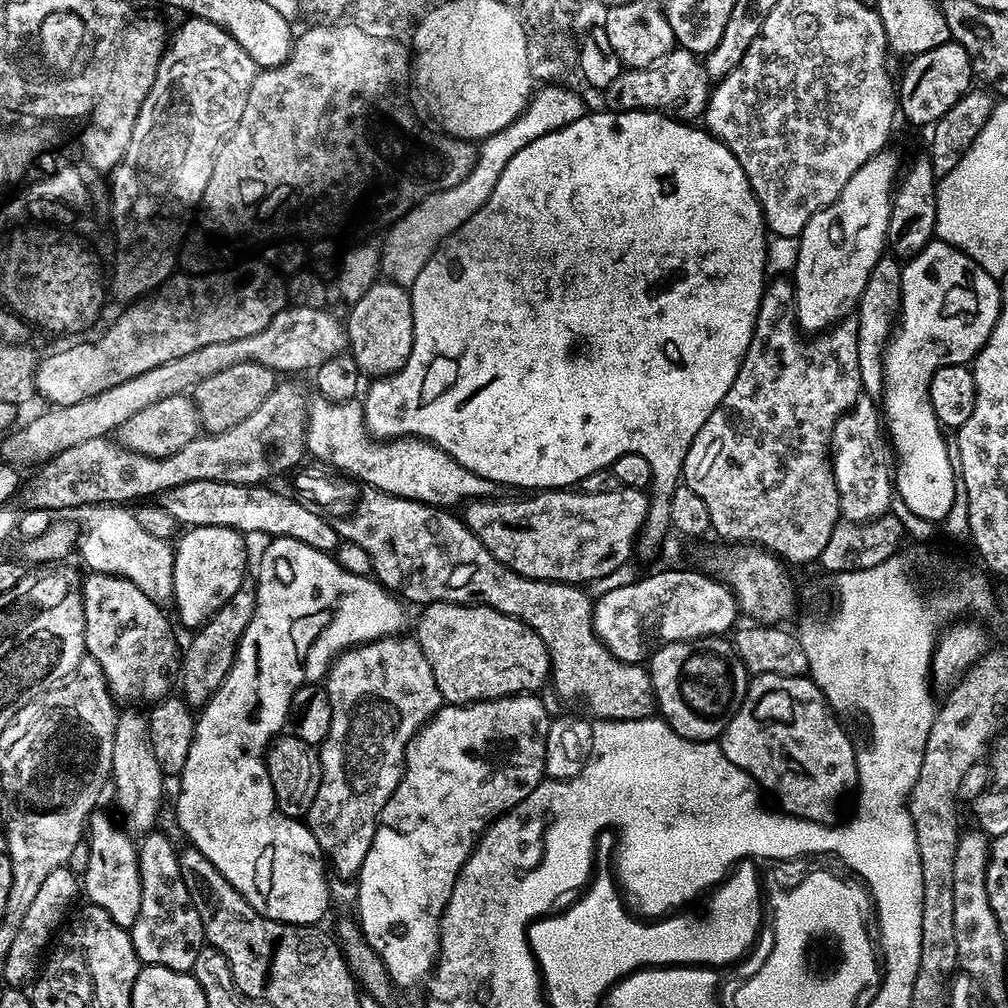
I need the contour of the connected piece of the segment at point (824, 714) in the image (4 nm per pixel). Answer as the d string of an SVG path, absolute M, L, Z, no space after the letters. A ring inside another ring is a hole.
M753 675L749 679L742 706L724 727L718 743L734 766L750 774L767 795L769 792L778 803L784 804L780 806L787 815L800 820L812 820L816 824L832 824L839 817L836 815L847 802L848 795L850 800L858 788L857 749L852 748L851 738L844 733L843 726L836 719L837 713L828 704L822 690L807 675Z

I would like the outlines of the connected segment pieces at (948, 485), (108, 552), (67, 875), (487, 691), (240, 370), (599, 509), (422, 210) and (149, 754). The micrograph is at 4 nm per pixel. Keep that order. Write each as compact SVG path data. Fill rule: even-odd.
M932 239L918 255L903 265L898 327L884 345L882 416L886 421L890 448L895 456L895 491L902 502L910 508L911 513L917 515L919 519L944 522L954 504L955 488L958 483L958 468L950 455L949 441L948 444L944 441L945 433L934 414L934 406L930 406L928 383L932 375L942 366L968 364L975 360L984 343L990 338L999 313L1000 284L997 277L989 274L983 266L975 264L966 253L944 240Z
M115 503L80 508L78 515L82 531L78 536L78 556L80 552L85 569L126 578L134 582L134 586L138 586L138 590L142 590L146 598L161 606L167 605L172 600L174 586L173 545L167 540L146 534L146 530L138 526L135 513L127 510L127 507L117 506Z
M68 866L54 870L54 874L49 874L46 882L42 882L38 890L38 898L34 898L30 910L26 910L26 918L22 918L22 926L18 934L14 934L10 954L6 954L6 962L2 966L5 985L24 990L35 981L42 967L42 957L49 945L53 943L58 929L65 923L69 915L68 907L71 906L76 892L78 896L78 876Z
M434 602L423 605L420 621L416 624L414 639L420 643L422 654L426 654L426 662L430 662L430 670L434 670L434 682L438 682L441 701L449 704L476 704L480 700L497 700L503 696L517 694L536 694L543 684L550 680L548 651L521 620L510 618L498 610L488 608L484 604L451 604L450 602Z
M238 362L238 366L229 366L226 370L218 370L218 374L210 374L210 378L202 378L190 392L196 402L201 429L211 434L237 426L270 397L277 383L278 373L258 362Z
M622 486L610 494L586 494L579 490L540 490L525 496L528 496L525 500L474 500L462 512L462 519L468 529L483 542L486 550L490 550L492 557L505 564L511 572L529 576L531 580L551 580L584 586L602 578L602 574L618 570L618 566L633 559L632 552L634 556L640 528L648 513L649 497L641 489Z
M548 82L542 86L545 88L537 87L533 91L528 105L525 106L524 112L518 118L514 118L514 122L510 122L510 126L506 126L495 132L493 136L485 138L480 145L480 151L476 153L475 166L466 178L462 178L462 182L458 182L458 186L450 186L446 190L430 194L421 204L411 208L405 216L401 216L391 225L390 231L392 233L389 234L388 241L382 244L382 268L385 273L388 271L392 275L389 276L391 283L401 284L402 287L411 289L412 283L418 278L418 274L422 274L422 266L426 266L426 262L436 251L438 245L447 236L458 231L484 205L486 198L490 198L498 178L502 178L502 170L506 170L506 162L510 162L510 158L514 158L514 154L518 154L518 150L522 150L522 146L530 146L530 142L534 142L534 138L542 138L542 134L550 134L562 126L570 126L570 122L585 116L586 107L584 108L583 98L568 88L559 88L558 85L560 84L556 82Z
M124 710L116 717L110 784L114 789L114 804L120 807L119 819L123 827L132 834L147 834L157 827L156 819L164 804L166 777L150 746L147 715L136 711L140 710Z

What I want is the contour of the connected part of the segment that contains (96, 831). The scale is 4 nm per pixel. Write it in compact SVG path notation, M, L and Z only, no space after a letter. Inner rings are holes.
M97 810L88 818L86 825L86 843L89 846L89 865L82 875L82 892L93 904L102 906L118 926L131 929L132 923L138 918L138 910L142 906L142 886L140 885L140 867L138 866L138 844L135 839L115 819L108 817L109 813Z

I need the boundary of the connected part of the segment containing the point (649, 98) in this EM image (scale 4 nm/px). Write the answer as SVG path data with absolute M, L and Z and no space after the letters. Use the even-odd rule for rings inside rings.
M682 47L667 52L658 62L641 68L624 68L610 86L603 89L602 96L614 112L660 112L674 120L696 122L708 110L710 81L704 73L701 57Z

